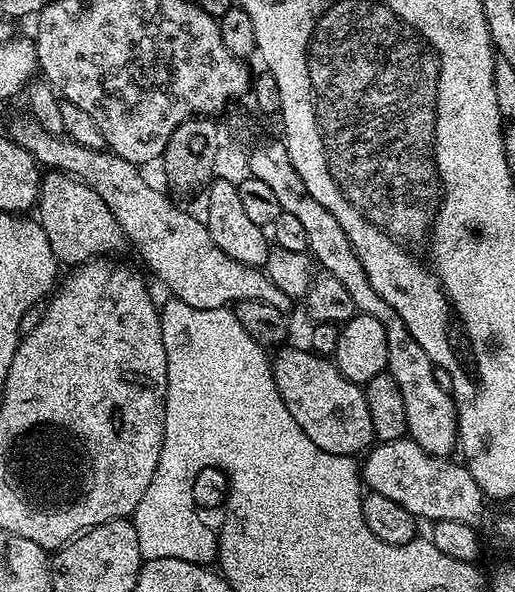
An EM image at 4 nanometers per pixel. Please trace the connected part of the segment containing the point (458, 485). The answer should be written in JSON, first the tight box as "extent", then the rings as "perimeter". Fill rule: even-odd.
{"extent":[359,438,487,525],"perimeter":[[[408,438],[374,443],[364,453],[363,459],[365,464],[363,460],[359,471],[364,487],[369,492],[378,492],[383,494],[383,498],[391,498],[391,502],[399,502],[403,510],[422,521],[442,520],[480,525],[487,497],[479,490],[464,463],[457,461],[456,464],[456,459],[431,454]]]}

